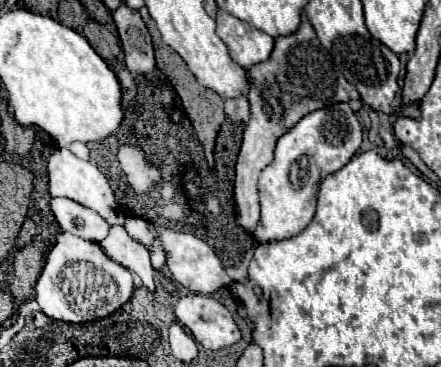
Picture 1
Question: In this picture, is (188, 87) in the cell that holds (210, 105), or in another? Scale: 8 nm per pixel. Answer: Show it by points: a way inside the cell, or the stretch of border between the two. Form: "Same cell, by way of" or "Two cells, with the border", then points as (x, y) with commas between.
Same cell, by way of (196, 98)

